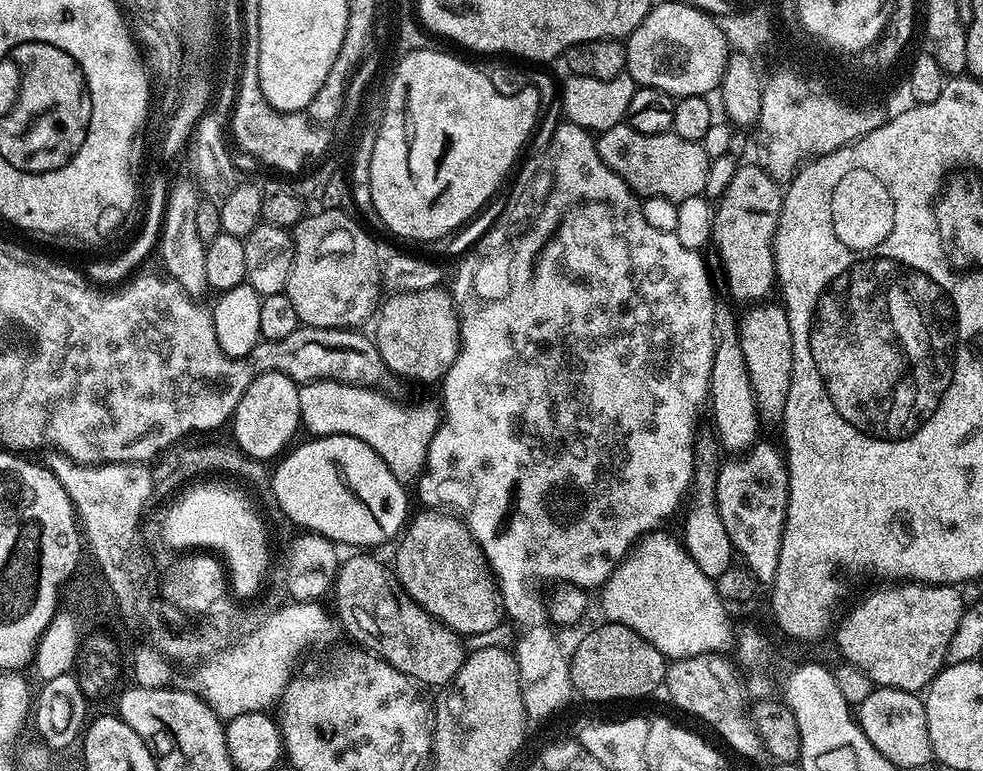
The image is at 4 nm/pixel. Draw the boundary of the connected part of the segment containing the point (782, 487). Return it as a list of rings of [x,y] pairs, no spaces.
[[[757,442],[739,454],[729,455],[717,474],[717,510],[735,555],[764,586],[771,585],[778,574],[778,554],[788,513],[788,466],[785,453],[776,448]]]

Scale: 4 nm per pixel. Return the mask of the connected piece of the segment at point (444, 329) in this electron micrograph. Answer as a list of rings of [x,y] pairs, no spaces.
[[[437,286],[430,290],[400,292],[391,295],[379,305],[374,341],[380,351],[382,362],[389,373],[405,376],[408,380],[421,380],[424,384],[443,381],[444,375],[454,366],[460,353],[460,319],[456,316],[456,304],[447,291]]]

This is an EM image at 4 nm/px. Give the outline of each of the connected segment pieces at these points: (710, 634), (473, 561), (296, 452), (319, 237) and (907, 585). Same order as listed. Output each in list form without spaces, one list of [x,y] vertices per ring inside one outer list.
[[[658,530],[643,537],[637,543],[636,547],[634,547],[632,552],[630,552],[628,556],[617,565],[615,571],[611,574],[611,578],[609,578],[601,587],[600,594],[602,594],[602,612],[605,615],[604,618],[609,623],[622,624],[630,627],[636,633],[640,634],[642,638],[652,643],[660,653],[670,660],[684,657],[695,657],[702,653],[719,653],[725,651],[726,649],[724,648],[727,646],[729,640],[731,643],[734,632],[731,632],[730,630],[730,620],[726,612],[727,605],[717,593],[715,581],[706,576],[706,574],[698,568],[697,564],[695,564],[694,560],[689,556],[686,549],[684,549],[683,543],[677,537],[674,539],[663,532],[664,531],[662,530]]]
[[[425,509],[411,517],[392,561],[400,585],[416,604],[460,636],[486,633],[502,622],[504,599],[469,528],[451,513]]]
[[[318,436],[311,442],[313,444],[304,444],[301,448],[293,447],[291,451],[275,465],[275,467],[277,466],[276,473],[272,476],[272,492],[276,495],[276,500],[280,503],[281,510],[292,519],[291,523],[299,526],[301,529],[307,530],[309,533],[324,536],[327,540],[333,541],[337,545],[353,544],[353,546],[356,547],[353,549],[356,550],[376,550],[372,548],[378,547],[379,544],[386,543],[387,540],[393,539],[392,541],[395,541],[397,537],[401,535],[402,529],[405,527],[406,521],[410,516],[410,511],[408,512],[408,496],[404,493],[407,492],[405,485],[400,484],[399,480],[391,473],[391,470],[387,468],[383,458],[380,457],[378,453],[375,453],[366,442],[359,441],[356,437]]]
[[[317,211],[305,215],[291,229],[294,264],[286,291],[301,325],[355,329],[377,311],[382,300],[377,241],[359,219],[351,220],[347,211]]]
[[[888,582],[885,588],[876,588],[861,604],[848,612],[848,617],[837,623],[836,648],[847,663],[858,666],[872,679],[873,685],[882,688],[897,688],[919,693],[945,667],[948,647],[958,628],[965,606],[959,587],[951,584],[925,584],[923,582]]]

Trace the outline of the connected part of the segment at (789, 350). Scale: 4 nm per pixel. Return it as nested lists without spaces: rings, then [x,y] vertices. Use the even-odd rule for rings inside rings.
[[[762,302],[757,306],[747,309],[748,314],[741,317],[739,323],[740,341],[742,342],[742,358],[746,358],[746,366],[750,374],[750,386],[754,394],[756,412],[760,415],[765,425],[779,425],[784,419],[786,410],[786,394],[790,394],[790,382],[792,381],[792,367],[794,366],[794,342],[790,334],[790,322],[788,313],[779,303]]]

